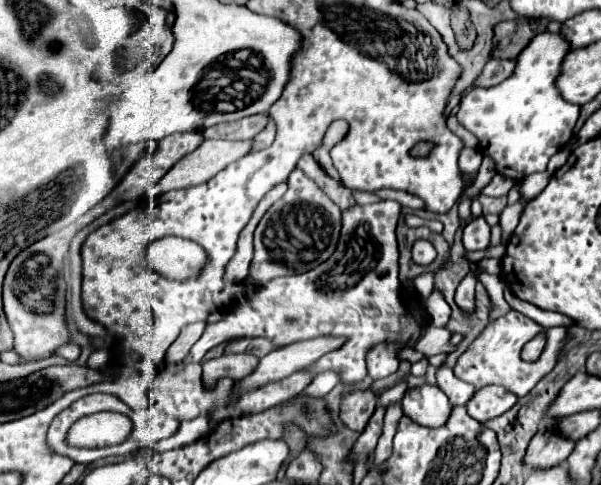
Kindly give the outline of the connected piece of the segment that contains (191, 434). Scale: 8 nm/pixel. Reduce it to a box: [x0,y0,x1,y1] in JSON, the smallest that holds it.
[156,417,208,451]

